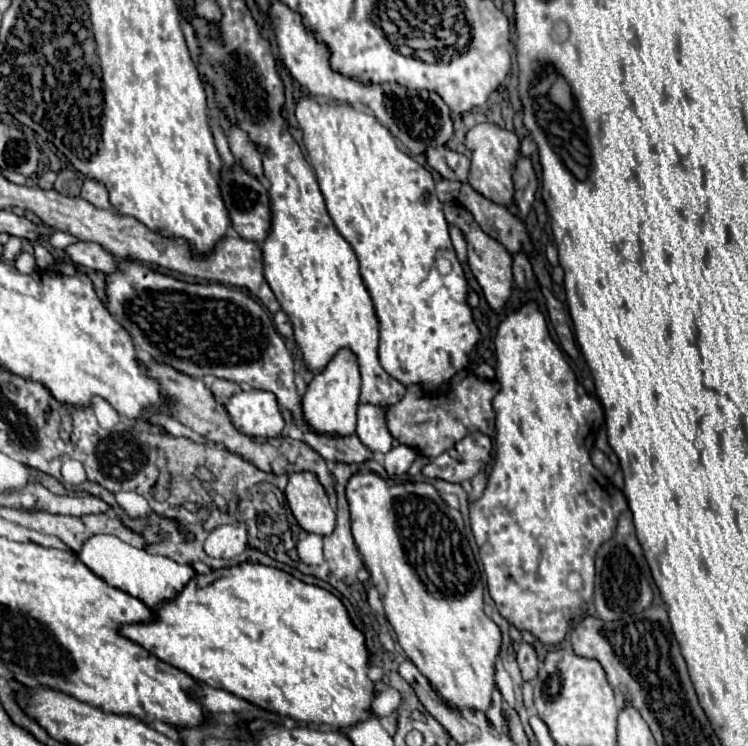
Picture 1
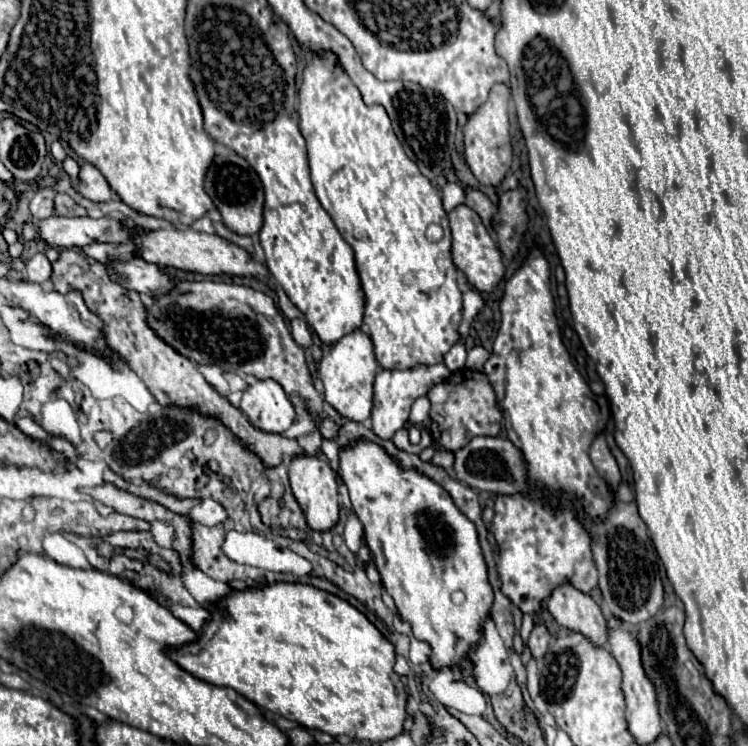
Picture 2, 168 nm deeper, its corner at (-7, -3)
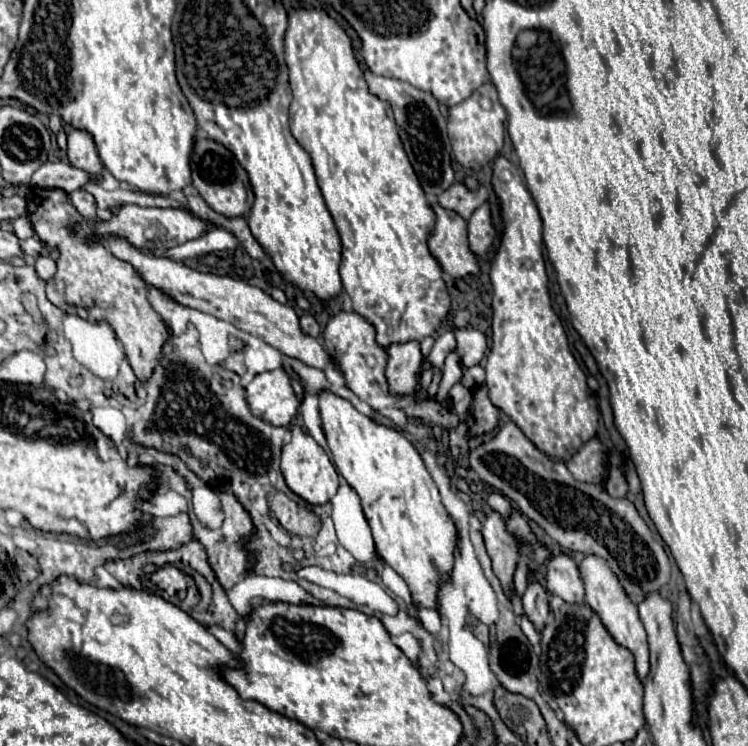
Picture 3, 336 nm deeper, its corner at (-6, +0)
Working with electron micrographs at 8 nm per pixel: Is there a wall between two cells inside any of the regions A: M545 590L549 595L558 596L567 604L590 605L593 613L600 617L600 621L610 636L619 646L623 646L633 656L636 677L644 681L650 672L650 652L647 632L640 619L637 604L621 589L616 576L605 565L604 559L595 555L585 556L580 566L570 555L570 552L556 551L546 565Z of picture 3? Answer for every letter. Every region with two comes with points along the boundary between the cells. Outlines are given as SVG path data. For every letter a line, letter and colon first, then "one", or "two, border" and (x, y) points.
A: two, border (579, 566), (578, 569), (584, 586), (585, 604)

